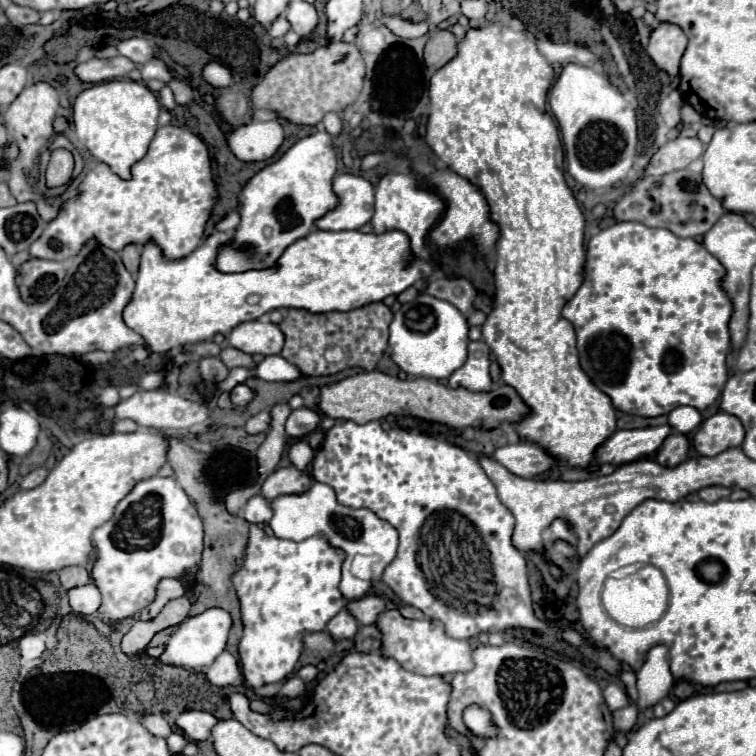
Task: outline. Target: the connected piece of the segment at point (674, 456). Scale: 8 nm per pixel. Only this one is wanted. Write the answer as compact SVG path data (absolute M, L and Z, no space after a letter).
M670 434L664 440L664 446L660 446L660 450L656 452L656 462L666 468L674 468L680 462L684 462L686 456L688 456L688 438L684 434Z

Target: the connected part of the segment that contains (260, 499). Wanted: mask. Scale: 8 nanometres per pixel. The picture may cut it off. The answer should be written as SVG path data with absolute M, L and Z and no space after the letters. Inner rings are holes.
M252 496L246 504L244 518L252 524L268 524L272 518L272 508L270 502L264 496Z

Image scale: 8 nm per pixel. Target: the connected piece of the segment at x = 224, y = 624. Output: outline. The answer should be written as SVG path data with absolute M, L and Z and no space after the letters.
M210 608L210 610L206 610L206 612L198 614L198 616L186 618L178 626L178 630L168 638L168 642L164 646L164 652L160 656L160 662L162 664L172 664L172 666L194 668L194 670L210 666L218 658L218 654L224 652L230 626L232 626L232 618L222 608Z

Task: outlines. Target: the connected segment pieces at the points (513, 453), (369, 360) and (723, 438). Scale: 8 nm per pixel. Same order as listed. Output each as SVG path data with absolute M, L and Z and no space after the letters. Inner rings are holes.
M530 442L502 446L494 452L492 458L520 478L534 478L554 466L554 458L550 458L538 444Z
M374 302L348 312L322 312L312 314L304 308L284 310L280 330L286 336L282 358L292 362L304 376L336 374L352 366L374 370L384 350L388 348L388 326L392 310L384 302Z
M718 412L700 424L692 442L700 456L716 456L740 446L744 442L744 428L736 416Z

